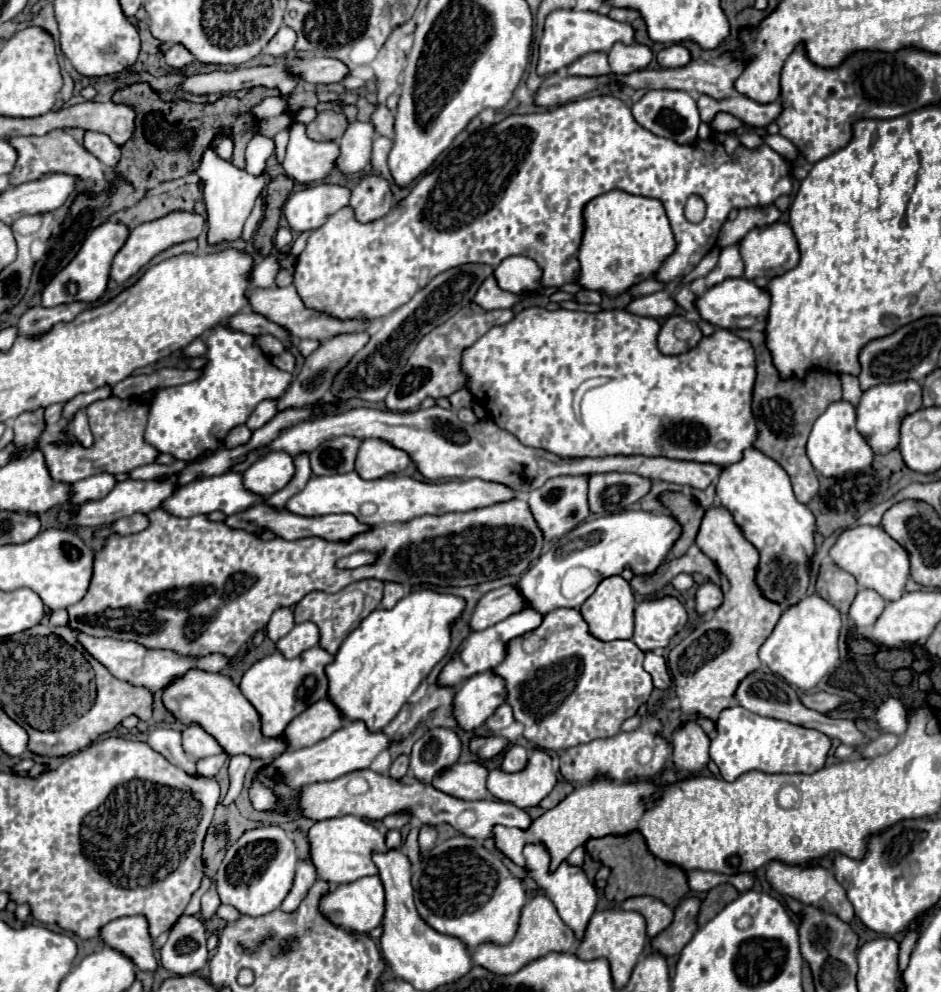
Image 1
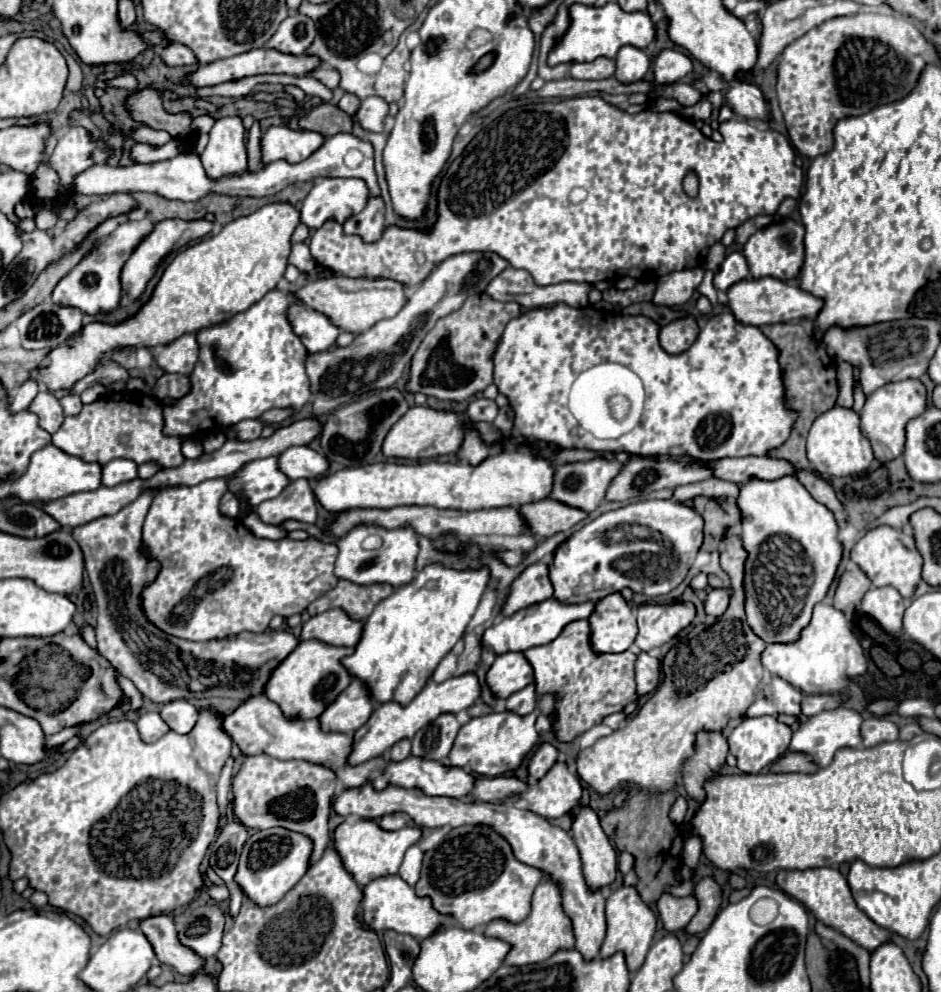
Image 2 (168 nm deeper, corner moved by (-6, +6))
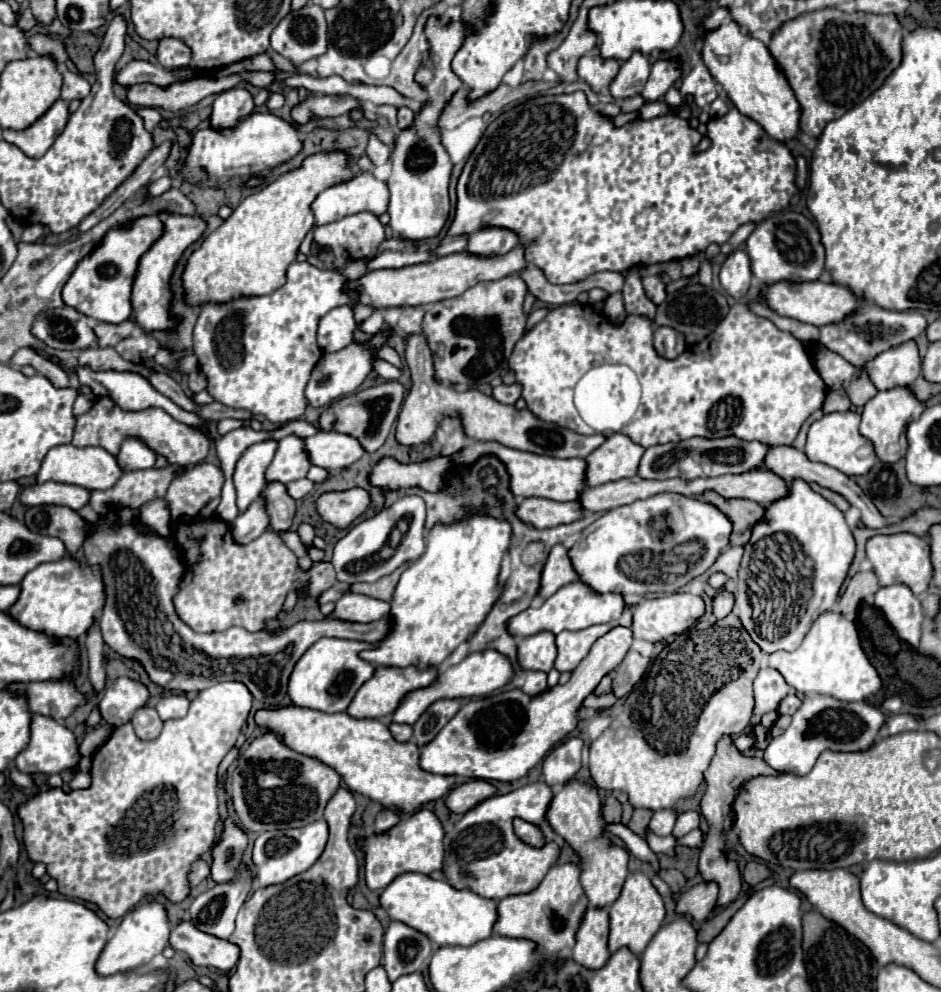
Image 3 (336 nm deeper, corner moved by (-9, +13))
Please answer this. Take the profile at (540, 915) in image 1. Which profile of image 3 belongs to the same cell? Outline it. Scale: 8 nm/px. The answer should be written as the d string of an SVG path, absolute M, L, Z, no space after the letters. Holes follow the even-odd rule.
M575 863L553 865L545 879L529 893L507 895L499 901L499 919L495 933L513 939L535 941L541 953L565 953L575 945L575 933L583 921L589 901L579 883L581 869Z

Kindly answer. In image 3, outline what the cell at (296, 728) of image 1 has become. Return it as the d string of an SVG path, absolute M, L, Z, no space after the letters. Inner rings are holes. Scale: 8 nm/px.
M415 665L403 667L403 669L401 667L377 667L375 675L357 691L357 697L351 701L347 713L351 717L361 717L361 719L383 719L401 705L407 693L415 689L425 689L431 683L435 683L435 679L437 679L437 667L427 667L427 669L419 669Z

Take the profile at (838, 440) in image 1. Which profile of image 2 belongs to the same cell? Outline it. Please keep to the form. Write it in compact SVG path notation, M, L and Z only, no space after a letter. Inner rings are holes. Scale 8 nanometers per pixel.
M834 406L822 416L818 416L808 434L808 460L810 464L826 476L850 476L870 468L874 462L870 440L860 430L860 418L852 408Z

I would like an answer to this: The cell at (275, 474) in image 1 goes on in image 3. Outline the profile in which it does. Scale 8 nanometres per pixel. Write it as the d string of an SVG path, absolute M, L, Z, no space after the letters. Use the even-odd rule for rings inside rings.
M319 431L317 435L307 437L305 445L305 449L311 453L311 461L325 469L349 467L365 453L357 437L337 431Z

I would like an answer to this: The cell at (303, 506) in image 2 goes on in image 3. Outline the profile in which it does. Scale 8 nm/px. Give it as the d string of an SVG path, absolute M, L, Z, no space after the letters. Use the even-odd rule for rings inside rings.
M253 501L231 523L231 533L233 533L235 543L239 543L239 545L251 543L267 529L267 523L269 523L269 519L265 517L265 513L261 513L261 505L257 505L257 501Z

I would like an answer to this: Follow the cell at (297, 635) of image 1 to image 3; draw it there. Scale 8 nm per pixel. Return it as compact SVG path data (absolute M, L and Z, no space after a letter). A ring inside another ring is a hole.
M349 593L335 603L333 615L343 621L369 623L369 621L377 621L377 617L385 617L385 613L389 613L389 609L391 609L391 605L387 601L359 595L359 593Z

